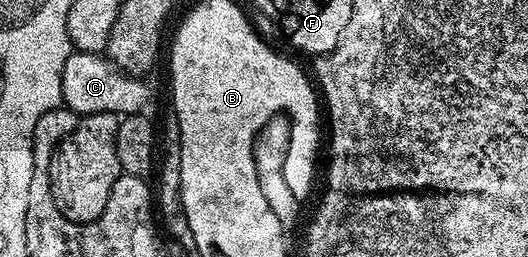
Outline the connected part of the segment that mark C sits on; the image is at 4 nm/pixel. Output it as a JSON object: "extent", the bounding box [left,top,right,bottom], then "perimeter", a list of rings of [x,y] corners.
{"extent":[61,52,147,118],"perimeter":[[[77,52],[65,62],[62,71],[61,94],[63,104],[81,118],[89,114],[113,112],[116,114],[139,114],[147,104],[147,83],[140,77],[131,77],[100,53]]]}

